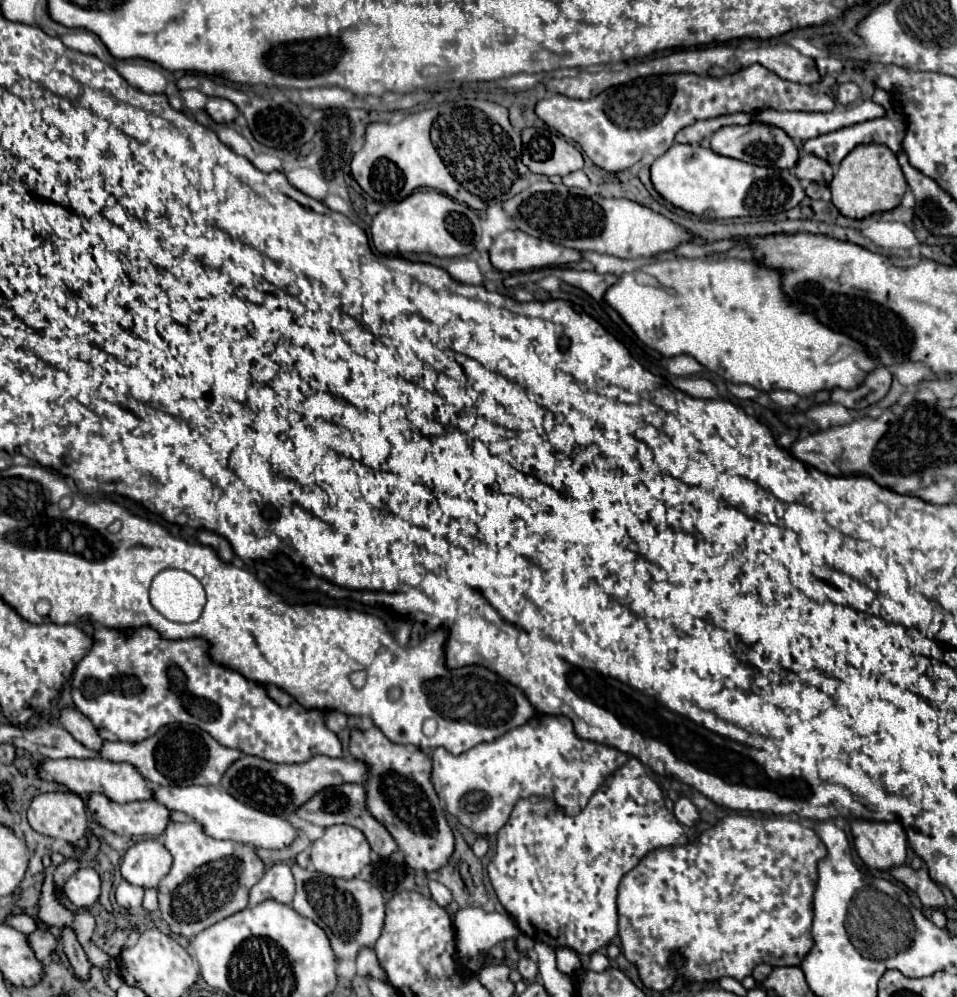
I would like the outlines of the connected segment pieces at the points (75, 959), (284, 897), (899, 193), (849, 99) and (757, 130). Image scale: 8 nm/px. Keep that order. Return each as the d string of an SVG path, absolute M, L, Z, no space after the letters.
M64 928L61 930L60 938L74 974L80 981L87 980L90 976L91 964L82 946L79 944L75 932L69 928Z
M273 864L263 878L249 890L249 906L257 906L263 900L277 900L281 904L291 904L295 894L295 880L287 864Z
M859 144L839 164L829 190L833 194L835 208L847 218L867 218L875 212L893 210L901 204L907 182L897 162L897 156L885 144Z
M847 82L847 84L841 84L839 90L837 90L837 102L843 104L843 106L849 106L853 104L857 98L859 98L859 86L853 84L853 82Z
M751 122L747 126L723 126L711 136L711 148L717 154L737 158L749 164L769 166L769 168L793 168L799 160L799 150L793 140L777 126Z

